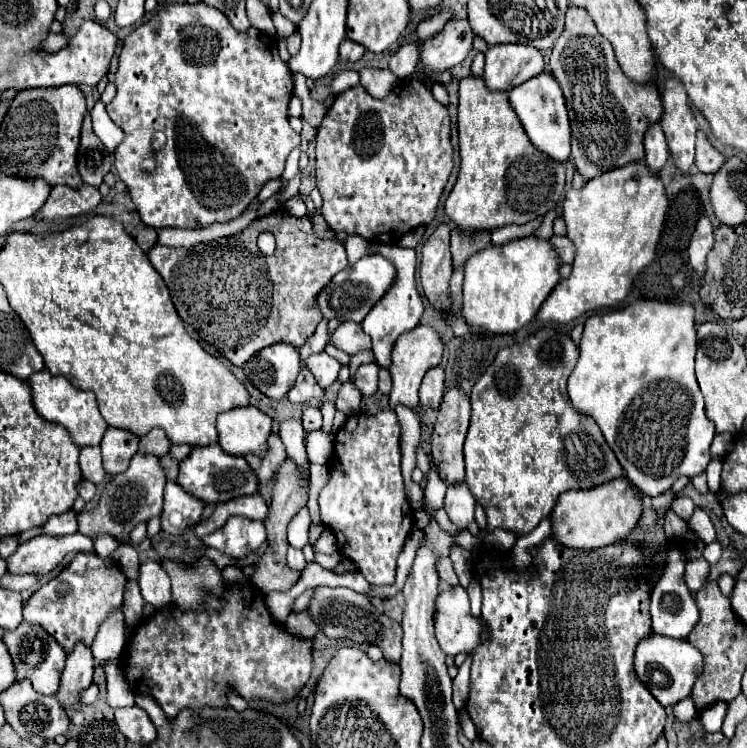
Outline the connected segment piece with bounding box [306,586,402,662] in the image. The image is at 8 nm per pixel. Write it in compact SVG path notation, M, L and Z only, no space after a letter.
M314 588L314 596L310 606L306 608L308 614L320 624L320 630L328 638L348 638L356 644L376 644L382 648L384 658L398 662L402 652L402 628L398 622L390 620L386 614L376 612L370 598L354 592L350 588Z

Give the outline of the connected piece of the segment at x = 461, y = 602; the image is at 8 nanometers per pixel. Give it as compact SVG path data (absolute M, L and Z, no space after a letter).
M454 586L452 590L442 592L440 600L436 600L436 638L440 648L444 648L448 656L456 656L460 652L472 654L478 646L484 644L484 636L488 636L488 626L482 618L472 616L466 588Z

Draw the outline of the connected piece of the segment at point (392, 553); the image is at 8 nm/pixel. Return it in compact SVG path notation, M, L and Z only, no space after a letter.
M392 410L378 412L376 416L352 414L336 434L334 456L342 472L330 474L328 484L320 492L322 522L336 534L340 554L352 560L372 586L392 586L396 582L396 558L404 548L408 532L414 528L414 510L406 498L400 472L400 426L396 414Z

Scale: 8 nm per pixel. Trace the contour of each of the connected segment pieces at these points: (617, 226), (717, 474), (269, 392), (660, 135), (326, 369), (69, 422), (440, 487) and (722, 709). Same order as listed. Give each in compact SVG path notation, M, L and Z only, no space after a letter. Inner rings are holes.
M626 164L616 172L606 172L604 176L596 176L586 182L582 190L570 188L564 198L564 222L566 222L566 236L574 244L574 262L572 274L566 280L560 280L556 288L550 292L546 302L542 304L536 322L556 322L556 324L570 324L576 318L590 314L602 308L616 308L628 296L634 278L654 260L656 244L662 232L666 214L668 212L668 198L664 192L664 184L660 176L652 176L646 170L646 164ZM628 180L636 180L635 185L628 185Z
M712 459L705 471L709 490L715 494L718 493L721 484L722 461Z
M272 344L254 354L244 366L246 378L268 398L282 400L296 384L302 368L298 348L290 344Z
M658 124L652 126L652 130L648 130L648 136L644 138L644 148L646 148L648 170L658 174L668 162L668 146L664 140L664 132Z
M326 352L308 356L306 358L306 366L314 374L316 382L320 382L324 388L328 388L338 378L338 372L342 368L342 364L338 360L334 360L334 358L330 358Z
M42 370L30 376L28 384L32 388L32 404L44 420L64 426L76 446L98 446L100 444L108 424L100 416L98 404L92 392L82 392L74 388L64 376L54 376L48 370Z
M432 466L430 480L424 490L424 500L428 502L430 508L440 508L444 504L444 494L446 494L446 484L440 480L440 476L436 474L436 468Z
M716 702L710 708L704 708L702 712L698 712L696 720L706 732L718 732L720 726L722 726L724 716L726 716L726 704L724 702Z

